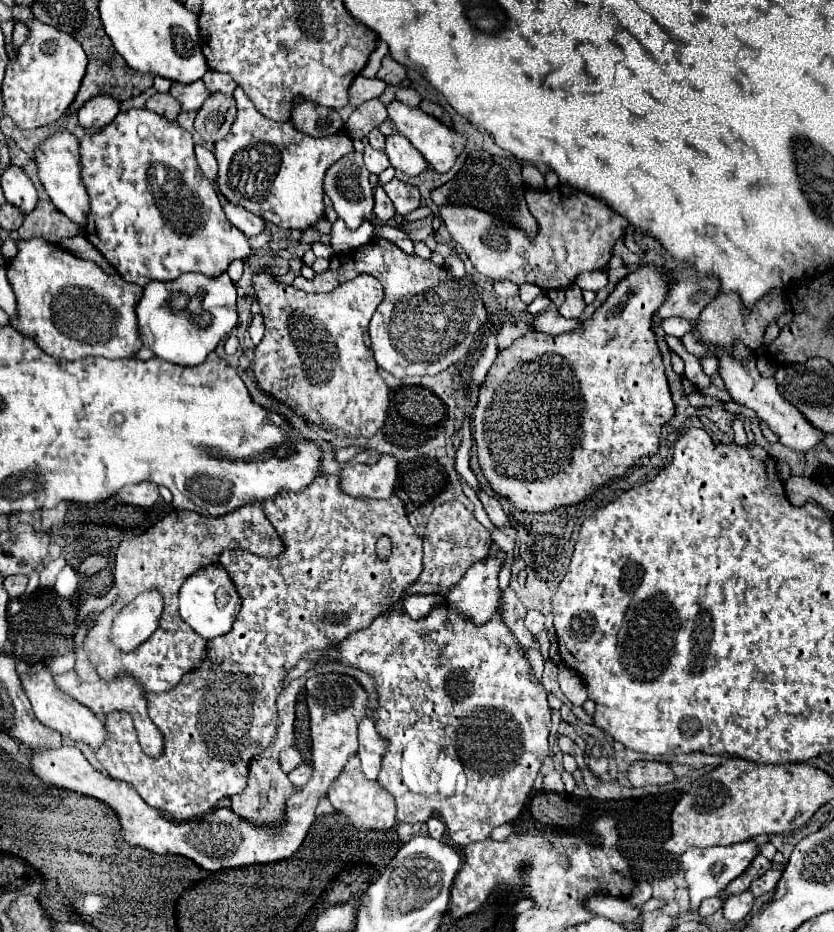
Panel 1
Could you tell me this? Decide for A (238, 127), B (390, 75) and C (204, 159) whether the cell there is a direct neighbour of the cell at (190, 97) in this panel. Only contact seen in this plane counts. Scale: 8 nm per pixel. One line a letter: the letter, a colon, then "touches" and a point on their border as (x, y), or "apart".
A: apart
B: apart
C: apart

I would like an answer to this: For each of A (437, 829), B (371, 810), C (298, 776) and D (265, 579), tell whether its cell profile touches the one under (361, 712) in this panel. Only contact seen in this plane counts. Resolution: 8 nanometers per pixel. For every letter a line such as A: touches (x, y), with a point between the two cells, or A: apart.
A: apart
B: touches (339, 773)
C: touches (310, 774)
D: touches (136, 791)

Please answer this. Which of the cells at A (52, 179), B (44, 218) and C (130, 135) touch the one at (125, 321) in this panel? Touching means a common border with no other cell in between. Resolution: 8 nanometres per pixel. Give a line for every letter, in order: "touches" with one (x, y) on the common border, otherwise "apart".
A: apart
B: touches (40, 237)
C: touches (128, 281)

